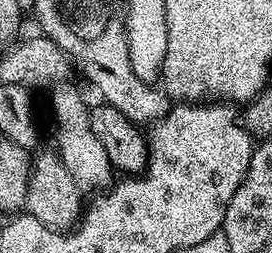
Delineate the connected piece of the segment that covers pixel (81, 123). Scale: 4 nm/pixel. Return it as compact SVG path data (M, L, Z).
M62 82L48 93L49 112L53 115L53 136L57 139L55 151L63 166L67 166L67 174L75 178L82 193L97 194L114 183L115 169L107 158L107 150L103 150L91 131L90 105L85 104L84 98L72 84Z

